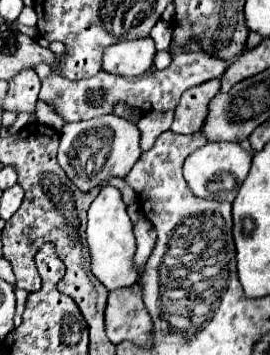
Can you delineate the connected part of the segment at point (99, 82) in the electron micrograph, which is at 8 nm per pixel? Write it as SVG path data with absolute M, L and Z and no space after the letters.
M191 41L185 47L171 47L169 53L171 53L171 65L167 69L163 71L153 69L143 79L137 79L137 81L131 81L119 75L109 75L105 71L99 71L89 79L69 81L57 75L55 71L51 71L51 75L41 81L39 99L51 105L55 113L67 123L109 115L113 113L113 107L117 103L125 103L133 111L133 115L145 115L151 111L169 111L177 107L183 91L195 85L201 85L209 79L221 79L223 71L229 67L227 61L205 53L197 41Z

